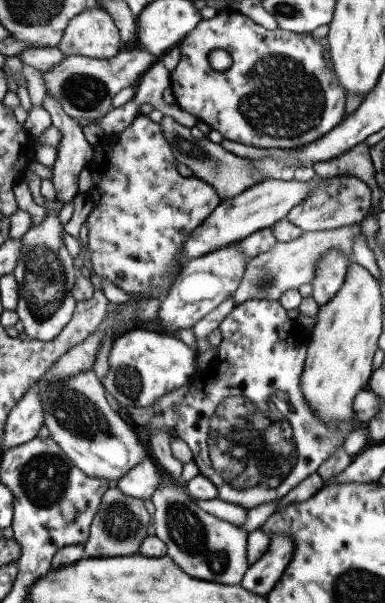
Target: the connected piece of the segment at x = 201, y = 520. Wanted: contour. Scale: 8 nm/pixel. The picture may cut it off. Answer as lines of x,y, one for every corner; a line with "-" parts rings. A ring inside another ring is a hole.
172,485
156,487
151,502
154,505
151,522
154,536
164,542
167,548
165,555
182,572
192,578
213,583
239,584
249,565
246,562
247,532
244,529
216,518

